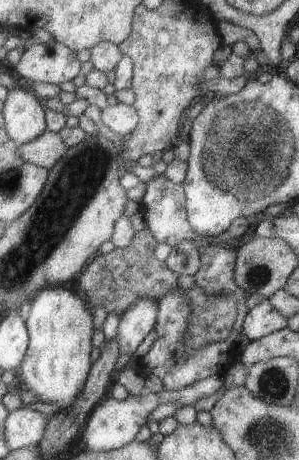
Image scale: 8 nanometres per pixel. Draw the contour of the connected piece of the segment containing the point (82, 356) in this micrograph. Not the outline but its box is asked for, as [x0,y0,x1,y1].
[20,285,92,410]

